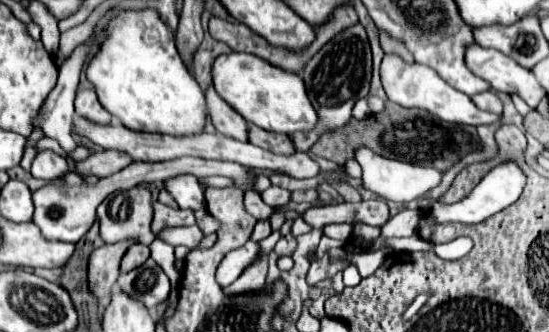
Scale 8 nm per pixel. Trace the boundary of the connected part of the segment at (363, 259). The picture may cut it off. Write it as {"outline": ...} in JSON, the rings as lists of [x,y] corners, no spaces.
{"outline":[[[382,247],[382,249],[376,249],[376,251],[368,251],[368,253],[352,253],[352,251],[346,251],[344,261],[348,265],[356,265],[360,277],[368,277],[368,275],[372,275],[380,267],[380,263],[384,263],[384,257],[390,251],[392,251],[390,247]]]}

